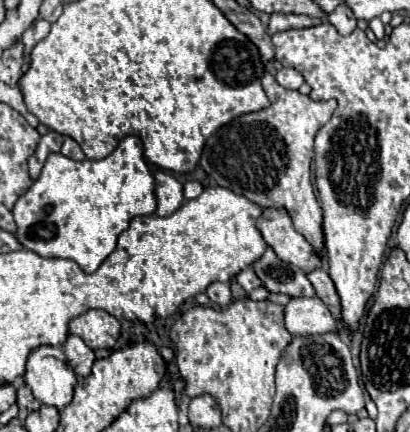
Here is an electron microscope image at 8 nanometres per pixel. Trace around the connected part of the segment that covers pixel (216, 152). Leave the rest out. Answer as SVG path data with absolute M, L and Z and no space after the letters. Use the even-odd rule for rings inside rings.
M263 75L265 93L269 93L271 107L241 115L221 127L209 137L199 165L203 171L225 189L247 197L259 207L283 207L293 219L295 229L309 241L315 255L325 263L323 239L323 209L311 187L313 141L317 131L331 119L337 101L313 101L299 91L277 85L275 77Z

